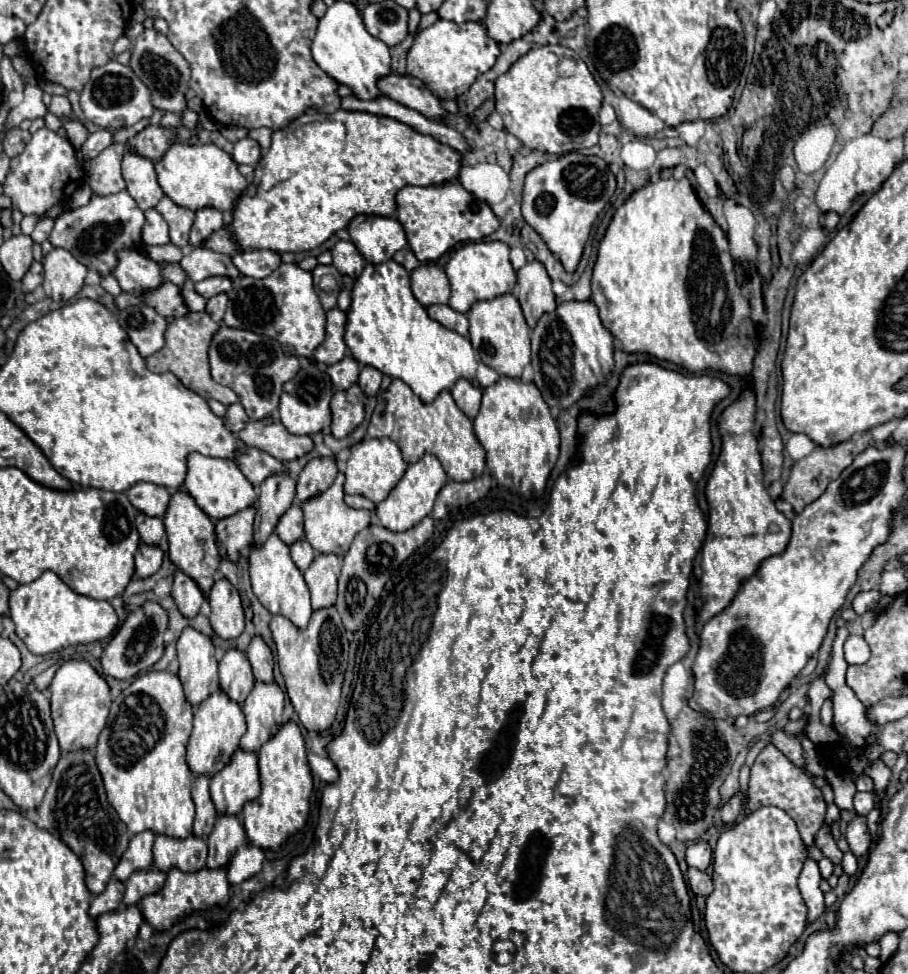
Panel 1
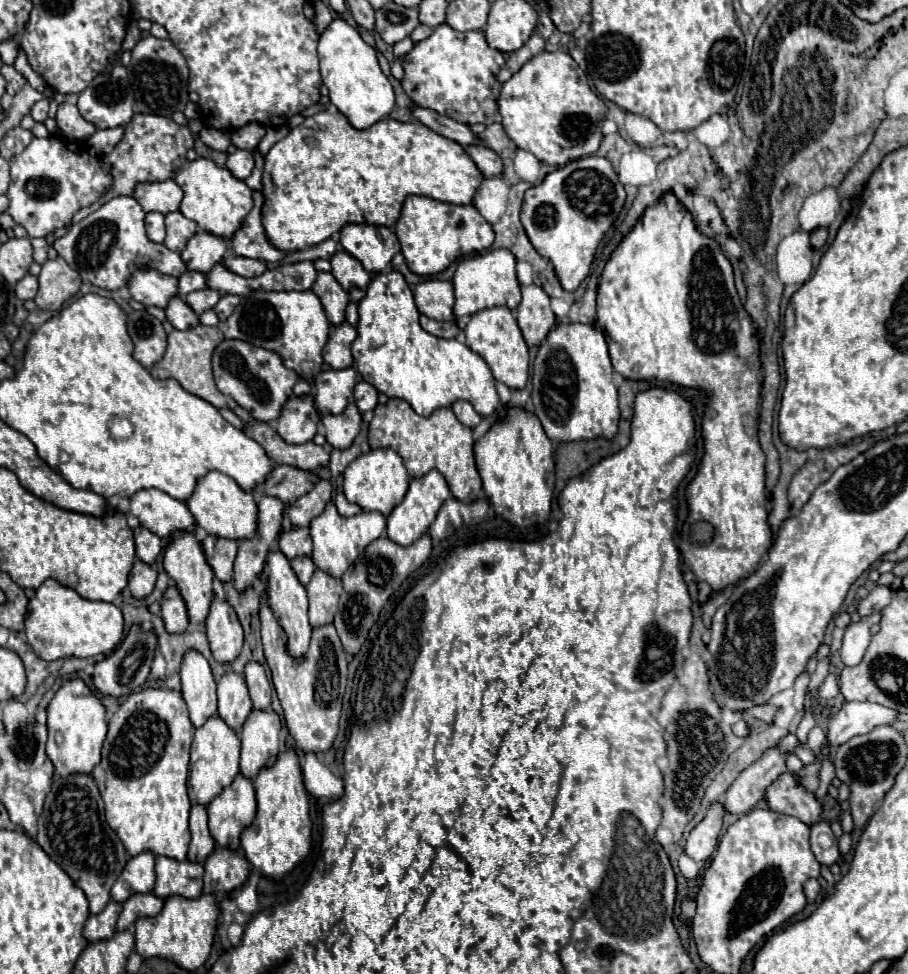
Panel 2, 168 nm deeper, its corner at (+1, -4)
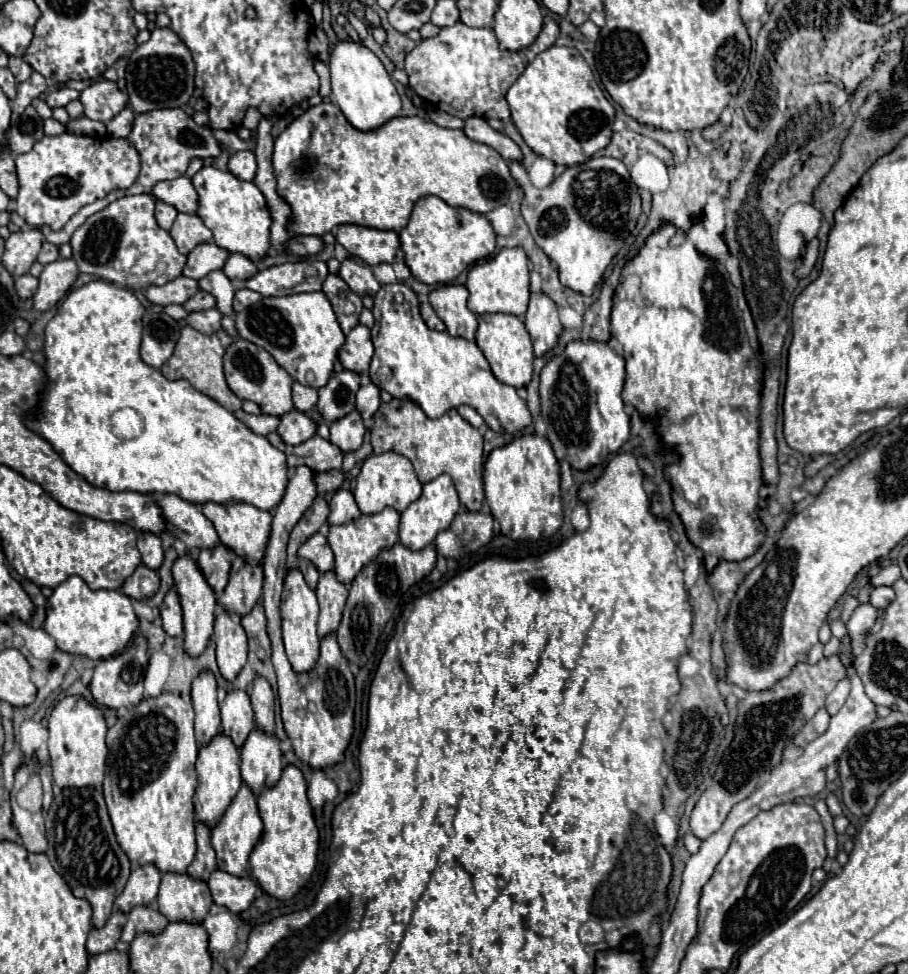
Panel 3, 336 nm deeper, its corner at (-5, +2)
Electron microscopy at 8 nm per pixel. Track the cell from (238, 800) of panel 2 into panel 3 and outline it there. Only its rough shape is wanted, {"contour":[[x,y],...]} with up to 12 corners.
{"contour":[[242,784],[212,828],[218,866],[248,874],[260,840],[256,796]]}

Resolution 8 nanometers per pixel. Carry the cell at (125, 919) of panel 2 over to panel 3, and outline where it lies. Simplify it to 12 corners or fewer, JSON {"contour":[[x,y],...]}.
{"contour":[[136,906],[128,912],[122,942],[136,934],[158,934],[168,924],[152,906]]}

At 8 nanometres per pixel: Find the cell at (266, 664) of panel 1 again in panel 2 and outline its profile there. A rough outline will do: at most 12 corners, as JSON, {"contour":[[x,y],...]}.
{"contour":[[258,662],[246,664],[244,678],[254,708],[270,710],[272,688]]}

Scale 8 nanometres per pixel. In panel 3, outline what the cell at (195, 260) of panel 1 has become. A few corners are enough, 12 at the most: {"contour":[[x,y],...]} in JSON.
{"contour":[[326,262],[270,266],[244,280],[262,296],[318,292]]}

